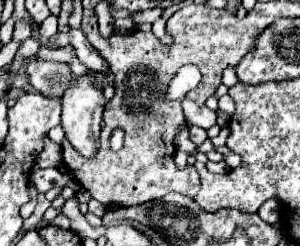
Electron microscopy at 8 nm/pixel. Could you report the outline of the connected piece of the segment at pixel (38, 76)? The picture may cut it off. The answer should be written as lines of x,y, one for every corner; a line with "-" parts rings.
28,60
26,76
28,84
46,98
60,98
74,84
74,74
66,62

